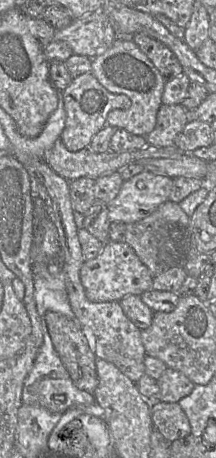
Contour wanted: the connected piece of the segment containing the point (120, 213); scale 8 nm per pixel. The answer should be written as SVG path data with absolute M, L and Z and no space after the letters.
M143 171L123 182L118 195L108 204L111 222L135 223L169 200L173 178Z

